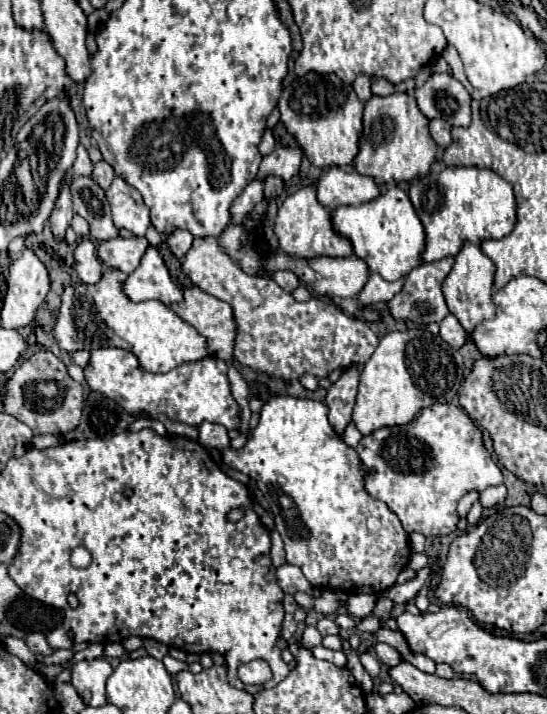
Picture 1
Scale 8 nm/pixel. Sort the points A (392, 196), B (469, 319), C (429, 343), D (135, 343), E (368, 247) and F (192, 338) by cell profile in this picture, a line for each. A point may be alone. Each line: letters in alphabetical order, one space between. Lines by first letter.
A E
B
C
D F

